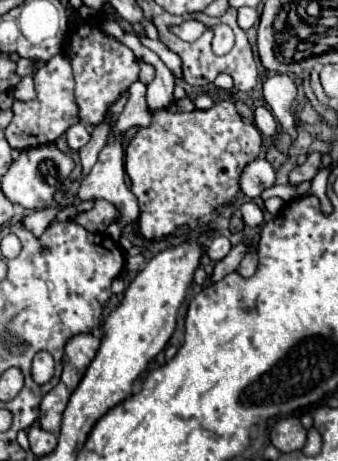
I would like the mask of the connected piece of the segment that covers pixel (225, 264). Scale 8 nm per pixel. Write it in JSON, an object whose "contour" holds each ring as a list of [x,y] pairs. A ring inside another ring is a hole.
{"contour":[[[244,243],[233,246],[230,249],[230,253],[216,263],[214,273],[210,275],[210,281],[212,281],[212,283],[218,283],[222,277],[226,277],[228,273],[236,271],[238,265],[240,265],[240,261],[242,261],[242,257],[244,257],[244,253],[246,253],[246,249],[248,249],[248,247],[246,247]]]}

